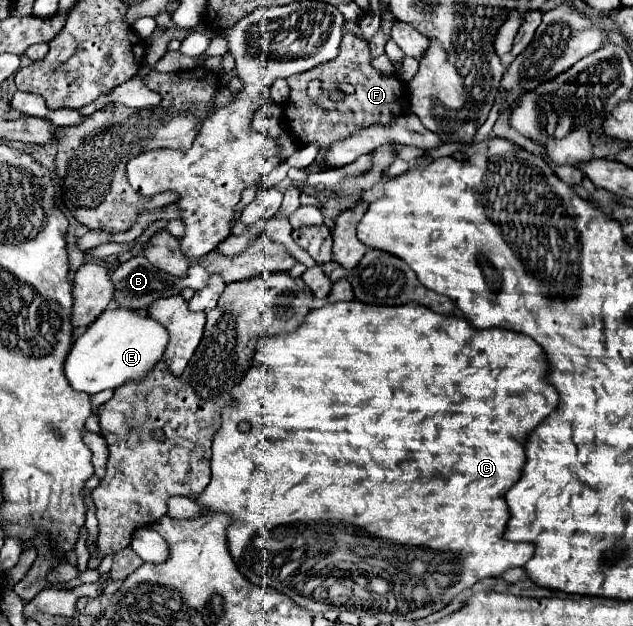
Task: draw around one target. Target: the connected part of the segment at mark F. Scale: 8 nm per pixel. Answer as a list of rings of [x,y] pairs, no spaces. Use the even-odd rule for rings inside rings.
[[[345,32],[343,34],[343,42],[341,42],[341,54],[331,60],[325,62],[321,66],[315,66],[313,70],[307,70],[303,74],[295,74],[289,76],[289,100],[285,104],[285,128],[287,132],[297,140],[297,144],[315,144],[319,142],[319,154],[315,158],[313,164],[309,164],[307,168],[303,168],[305,174],[315,174],[315,172],[327,172],[333,170],[333,166],[325,164],[325,156],[329,152],[329,146],[337,140],[349,138],[349,134],[355,134],[359,130],[369,128],[371,124],[391,124],[395,122],[409,106],[409,92],[403,80],[399,80],[395,74],[381,74],[379,70],[373,68],[373,56],[369,50],[369,42],[353,32]],[[317,78],[323,82],[323,90],[325,90],[325,98],[315,106],[309,102],[305,90],[307,84]],[[341,84],[351,84],[355,90],[353,94],[343,92],[339,86]],[[331,94],[339,94],[341,100],[331,100]]]

